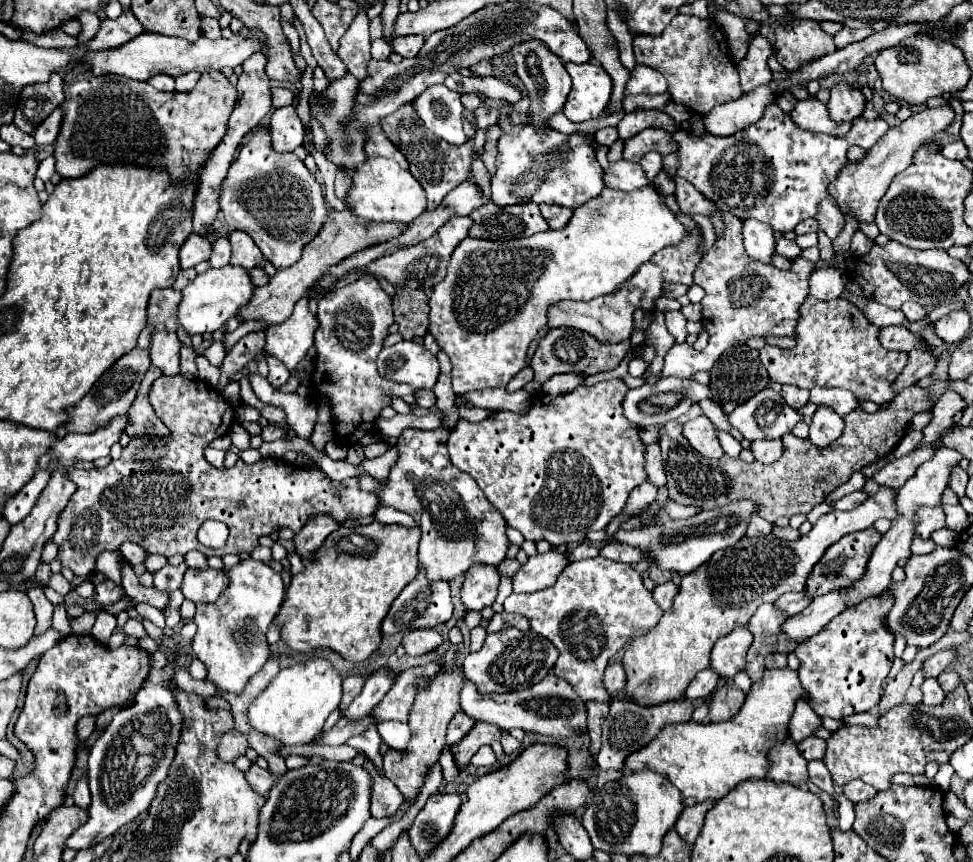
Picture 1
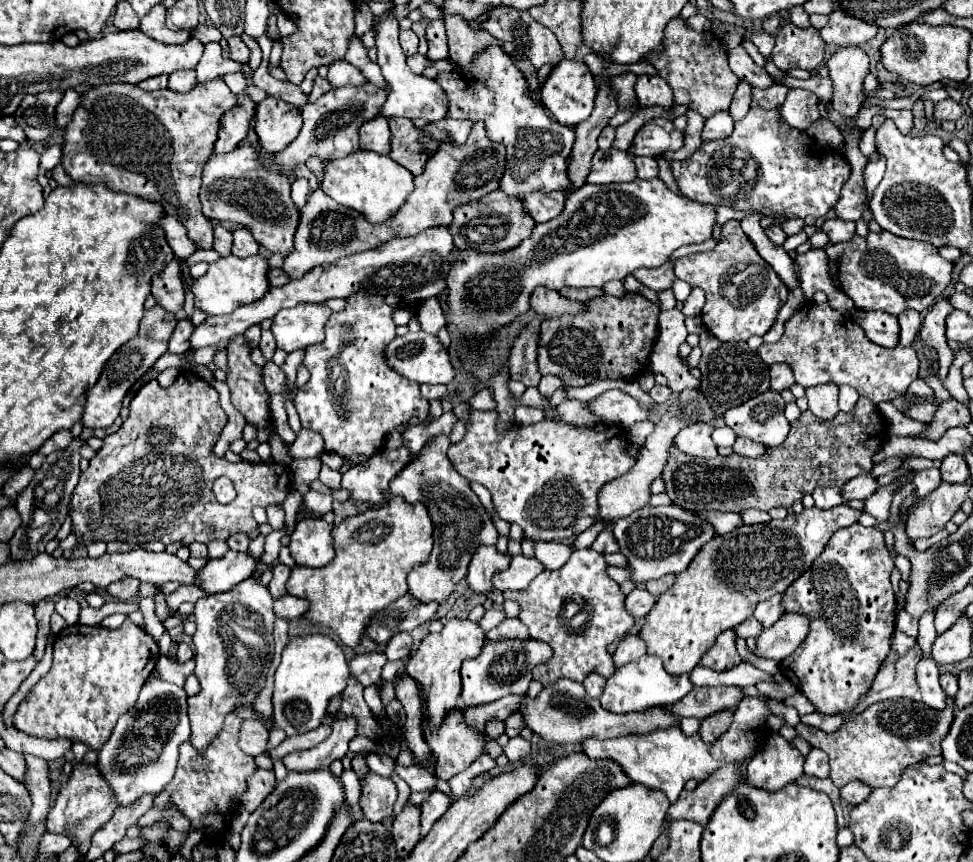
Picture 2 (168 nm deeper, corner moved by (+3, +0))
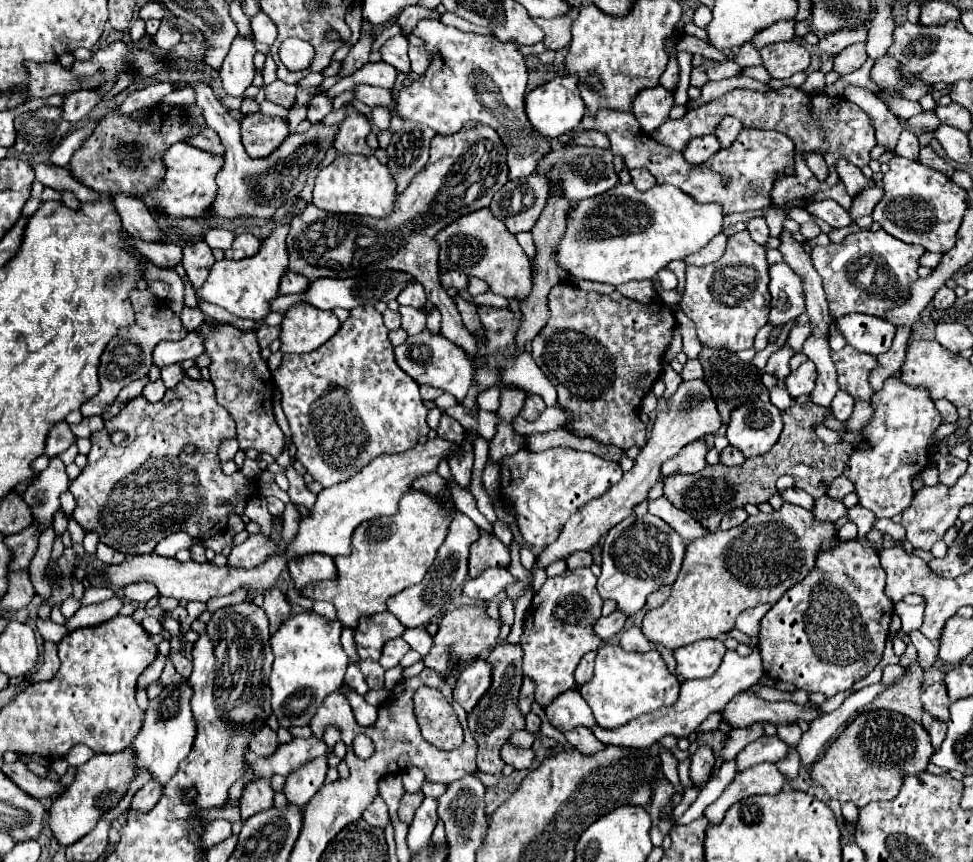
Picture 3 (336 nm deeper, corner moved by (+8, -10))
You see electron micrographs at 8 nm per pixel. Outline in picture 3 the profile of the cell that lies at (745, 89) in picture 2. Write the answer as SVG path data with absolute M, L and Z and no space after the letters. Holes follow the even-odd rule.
M727 116L727 118L723 118L723 122L717 126L717 130L715 130L715 136L719 138L719 142L721 142L721 148L729 148L733 142L735 142L735 138L737 138L737 134L741 132L741 122L739 120L735 120L733 116Z

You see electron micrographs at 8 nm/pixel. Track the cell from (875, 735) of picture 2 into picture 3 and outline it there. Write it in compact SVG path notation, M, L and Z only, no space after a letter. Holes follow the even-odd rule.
M871 710L859 714L843 734L827 748L825 756L811 768L811 782L821 786L829 798L839 802L853 802L863 808L873 800L891 800L899 794L903 776L919 774L927 768L933 746L927 730L911 722L911 718L887 712Z

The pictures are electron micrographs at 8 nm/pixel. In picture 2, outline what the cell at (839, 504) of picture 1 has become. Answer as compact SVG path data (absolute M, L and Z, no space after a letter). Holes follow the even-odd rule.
M816 488L812 492L812 498L816 502L818 508L834 508L834 506L842 506L848 504L842 496L840 496L840 488Z

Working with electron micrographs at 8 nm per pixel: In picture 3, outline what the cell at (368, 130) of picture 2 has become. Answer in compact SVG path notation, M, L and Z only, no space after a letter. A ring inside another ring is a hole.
M353 104L347 106L347 116L339 124L339 132L335 136L335 150L339 154L373 154L373 148L367 146L367 136L371 134L369 118L355 110Z

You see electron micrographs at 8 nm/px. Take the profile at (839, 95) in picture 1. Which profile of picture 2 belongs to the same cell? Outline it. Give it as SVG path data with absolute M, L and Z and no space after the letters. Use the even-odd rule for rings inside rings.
M848 46L844 50L838 50L828 62L828 72L830 72L830 80L832 80L832 106L834 110L838 110L842 116L848 116L848 118L854 118L860 110L860 106L864 104L866 100L866 94L864 94L864 78L868 76L868 56L862 48L858 46Z

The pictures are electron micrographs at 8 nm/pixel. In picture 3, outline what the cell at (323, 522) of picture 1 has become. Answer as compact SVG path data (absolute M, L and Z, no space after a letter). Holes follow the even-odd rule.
M307 554L307 556L295 558L293 562L289 562L289 574L295 582L297 592L301 592L303 586L307 584L337 578L335 562L327 554Z

